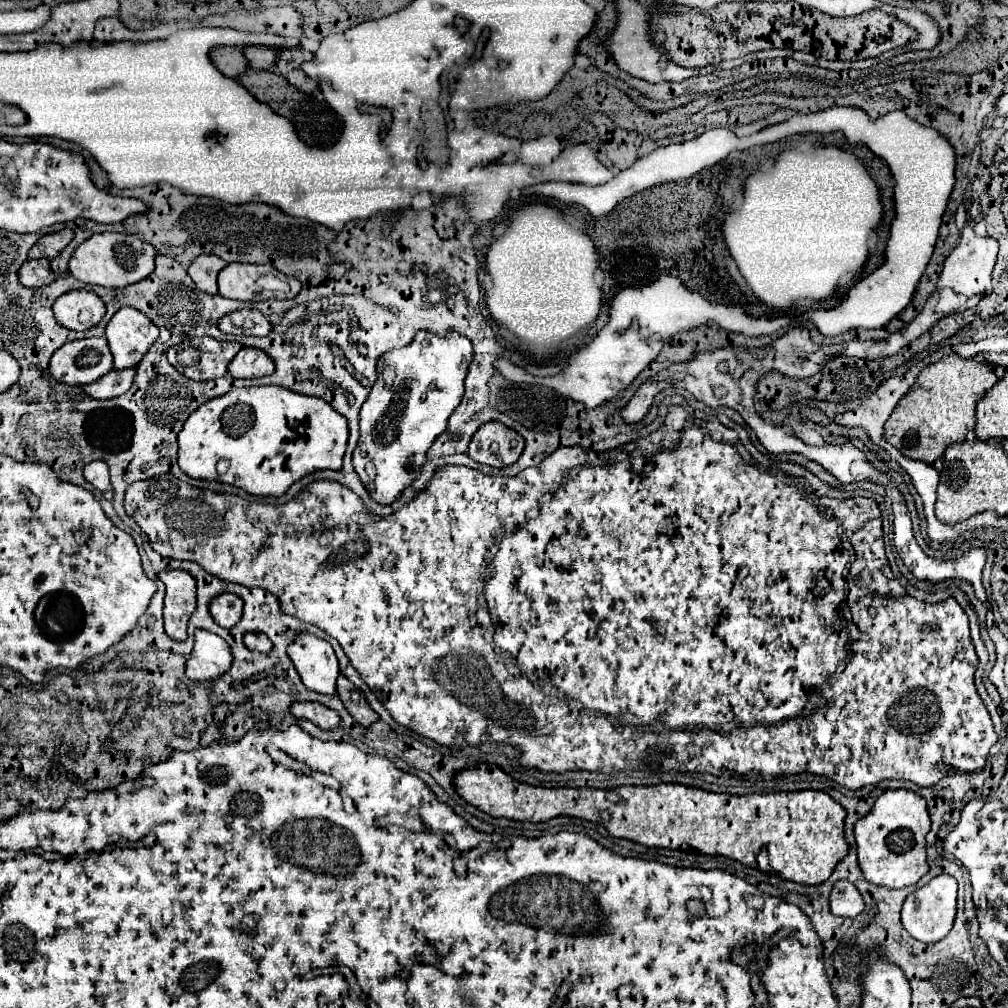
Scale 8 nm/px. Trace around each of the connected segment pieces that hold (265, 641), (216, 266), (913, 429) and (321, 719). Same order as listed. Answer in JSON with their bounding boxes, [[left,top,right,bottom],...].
[[244,632,272,652],[188,256,224,294],[884,354,998,464],[290,702,340,730]]

